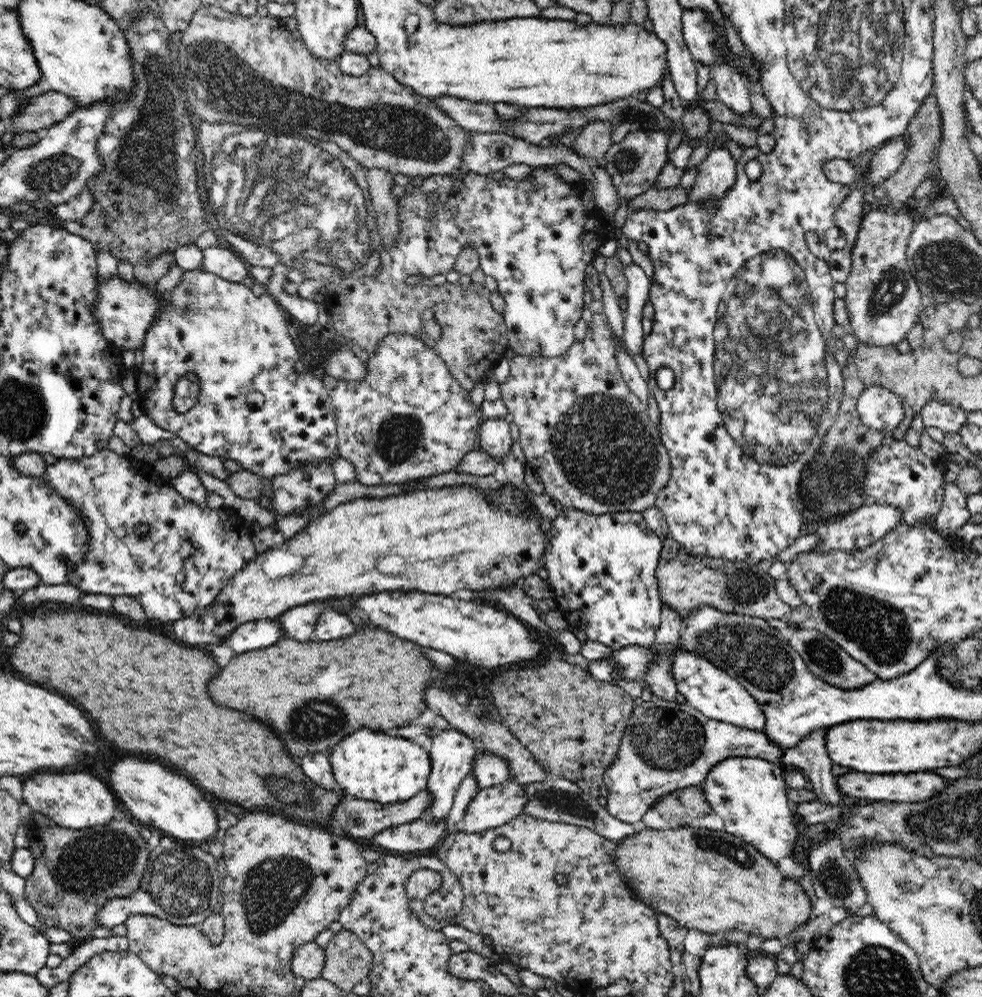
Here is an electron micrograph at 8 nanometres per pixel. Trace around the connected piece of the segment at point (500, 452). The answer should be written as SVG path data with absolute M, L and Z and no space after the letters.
M487 419L481 422L478 450L486 452L500 463L512 449L510 425L504 419Z

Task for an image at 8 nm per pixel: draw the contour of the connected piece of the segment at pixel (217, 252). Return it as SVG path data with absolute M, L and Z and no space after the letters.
M210 246L210 248L204 248L202 252L204 271L217 274L232 282L242 282L249 274L248 263L232 249Z

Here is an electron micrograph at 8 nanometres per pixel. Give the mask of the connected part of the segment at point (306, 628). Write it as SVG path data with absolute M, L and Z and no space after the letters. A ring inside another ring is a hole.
M332 598L292 607L274 619L277 620L283 630L284 637L289 637L298 642L306 642L314 639L313 630L318 617L324 610L334 609L347 614L348 610L354 606L354 598ZM336 603L338 603L338 608L335 608Z

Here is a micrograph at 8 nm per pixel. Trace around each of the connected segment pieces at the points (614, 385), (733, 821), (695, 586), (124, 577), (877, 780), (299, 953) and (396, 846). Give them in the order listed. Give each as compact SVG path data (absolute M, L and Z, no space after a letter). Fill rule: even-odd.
M595 315L593 320L588 323L586 337L580 342L575 341L562 356L540 356L540 358L531 358L530 356L515 356L509 360L510 376L508 380L501 385L501 400L505 402L510 414L513 416L513 422L516 423L519 430L519 441L521 449L526 455L528 466L532 468L542 484L544 484L545 493L550 497L556 498L566 509L576 509L586 513L602 515L606 513L634 511L643 512L646 508L655 504L658 492L666 486L671 475L671 464L667 449L662 442L661 434L654 424L654 420L647 415L646 402L642 402L630 391L626 385L625 379L618 368L615 344L613 343L613 334L604 315Z
M734 756L734 758L726 757L715 764L701 783L711 810L724 821L724 831L751 844L776 866L783 859L793 857L794 844L798 838L794 826L793 805L788 799L788 787L783 776L780 764L758 757Z
M670 535L662 541L655 577L662 604L669 606L682 617L684 610L694 610L698 606L711 606L726 614L744 614L764 619L784 619L791 610L788 604L778 598L774 590L776 580L768 573L763 573L759 564L691 555Z
M108 447L90 458L58 459L46 467L45 475L58 494L82 517L88 529L90 550L86 552L84 562L71 567L68 583L84 594L112 598L132 596L140 601L147 618L156 618L160 622L177 621L192 616L199 608L210 606L234 574L258 556L250 536L250 521L246 528L244 519L229 508L210 509L186 500L157 468L122 458ZM142 523L147 526L144 535L136 533Z
M848 771L837 780L837 788L842 796L852 798L864 798L870 801L888 802L924 802L932 800L938 792L953 783L955 779L948 779L934 772L909 772L909 773L886 773L868 774L865 772Z
M313 941L297 948L292 956L291 969L296 977L317 979L321 976L324 962L324 947Z
M447 818L441 819L436 823L428 823L428 821L424 820L414 820L414 822L410 822L408 824L402 824L402 826L396 826L392 828L386 828L384 832L380 832L380 834L376 834L372 840L378 846L382 846L382 848L388 848L388 850L395 850L396 852L418 852L419 850L435 850L436 847L440 845L443 839L441 836L445 834L446 831Z

